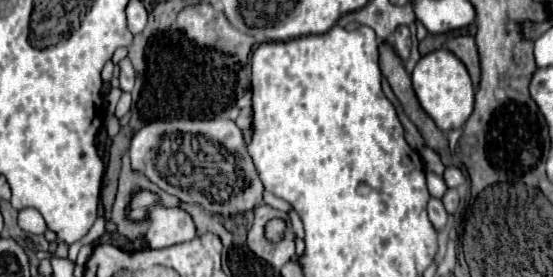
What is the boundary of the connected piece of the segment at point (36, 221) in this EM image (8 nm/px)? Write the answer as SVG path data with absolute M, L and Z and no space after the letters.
M20 211L18 213L18 225L26 231L26 233L44 233L46 221L42 219L42 215L38 211Z

